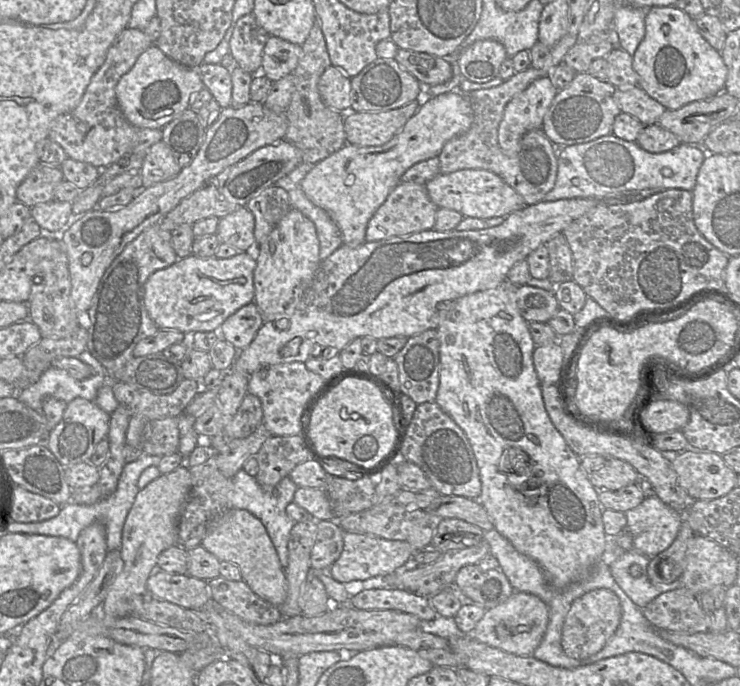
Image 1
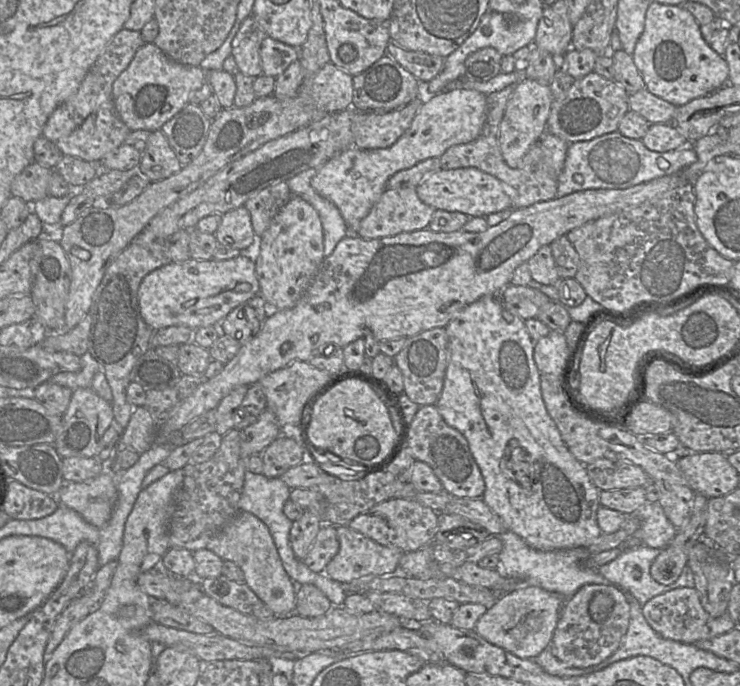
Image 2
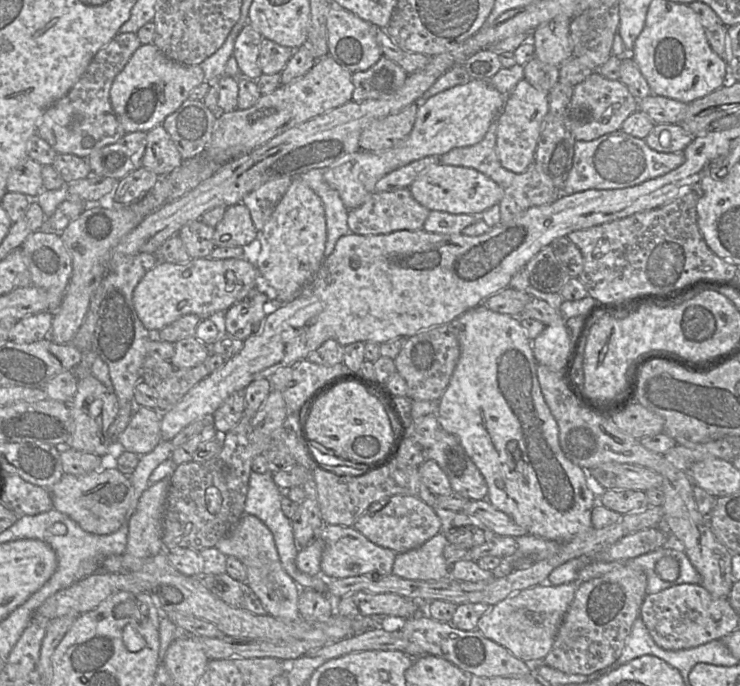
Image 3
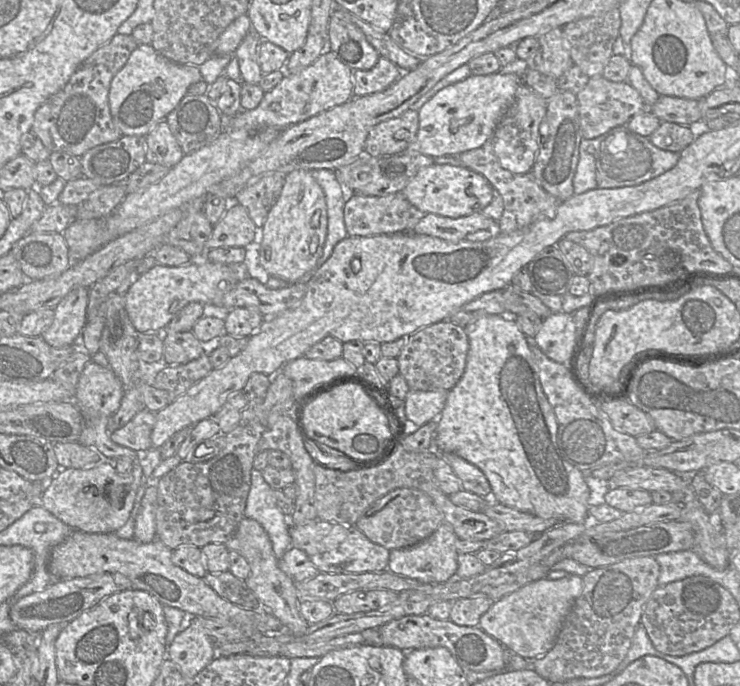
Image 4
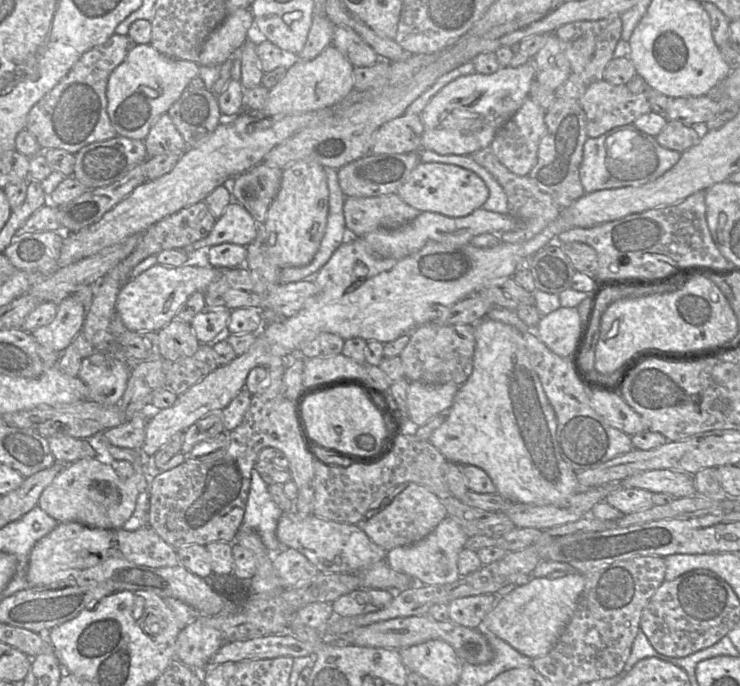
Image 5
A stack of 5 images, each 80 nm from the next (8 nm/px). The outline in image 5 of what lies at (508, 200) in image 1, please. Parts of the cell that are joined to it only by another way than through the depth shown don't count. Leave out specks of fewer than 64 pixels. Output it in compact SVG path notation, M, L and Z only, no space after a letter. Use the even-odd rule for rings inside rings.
M420 162L396 194L418 211L465 217L483 206L489 197L489 190L485 182L471 170L452 164Z

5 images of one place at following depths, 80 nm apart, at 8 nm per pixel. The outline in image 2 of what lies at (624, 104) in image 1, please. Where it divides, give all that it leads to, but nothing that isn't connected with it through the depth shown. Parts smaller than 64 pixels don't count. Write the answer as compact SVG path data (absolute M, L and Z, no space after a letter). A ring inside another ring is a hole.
M643 88L629 95L630 110L643 116L650 124L672 123L677 106Z

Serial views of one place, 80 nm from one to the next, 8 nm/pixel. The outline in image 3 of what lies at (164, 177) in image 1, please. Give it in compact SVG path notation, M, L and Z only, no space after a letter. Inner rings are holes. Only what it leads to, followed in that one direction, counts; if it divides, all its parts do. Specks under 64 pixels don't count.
M162 124L147 132L147 146L142 159L144 168L164 177L182 163L181 154Z

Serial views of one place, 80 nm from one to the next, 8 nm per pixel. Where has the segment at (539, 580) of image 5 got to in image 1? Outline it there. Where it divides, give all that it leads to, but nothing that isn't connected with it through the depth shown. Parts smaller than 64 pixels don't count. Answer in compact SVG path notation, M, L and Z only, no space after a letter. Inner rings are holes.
M514 591L496 607L486 609L483 617L471 631L471 637L489 646L519 656L530 656L540 644L549 621L547 604L536 595Z

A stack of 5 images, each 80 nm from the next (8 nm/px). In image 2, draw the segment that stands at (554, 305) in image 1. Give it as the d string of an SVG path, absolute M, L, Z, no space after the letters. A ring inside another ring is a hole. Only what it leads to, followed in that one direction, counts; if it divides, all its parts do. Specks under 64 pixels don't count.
M511 284L501 291L500 297L504 307L523 320L536 318L540 308L551 301L537 289Z

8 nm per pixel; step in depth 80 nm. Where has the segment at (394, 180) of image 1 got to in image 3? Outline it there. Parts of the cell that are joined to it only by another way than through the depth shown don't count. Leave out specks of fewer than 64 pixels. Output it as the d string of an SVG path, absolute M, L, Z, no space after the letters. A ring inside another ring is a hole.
M471 79L466 84L444 90L419 106L414 126L403 141L380 152L359 150L339 164L321 168L324 180L338 192L348 210L355 209L375 192L375 184L386 174L424 157L440 157L454 148L479 143L502 111L506 97L487 80Z

